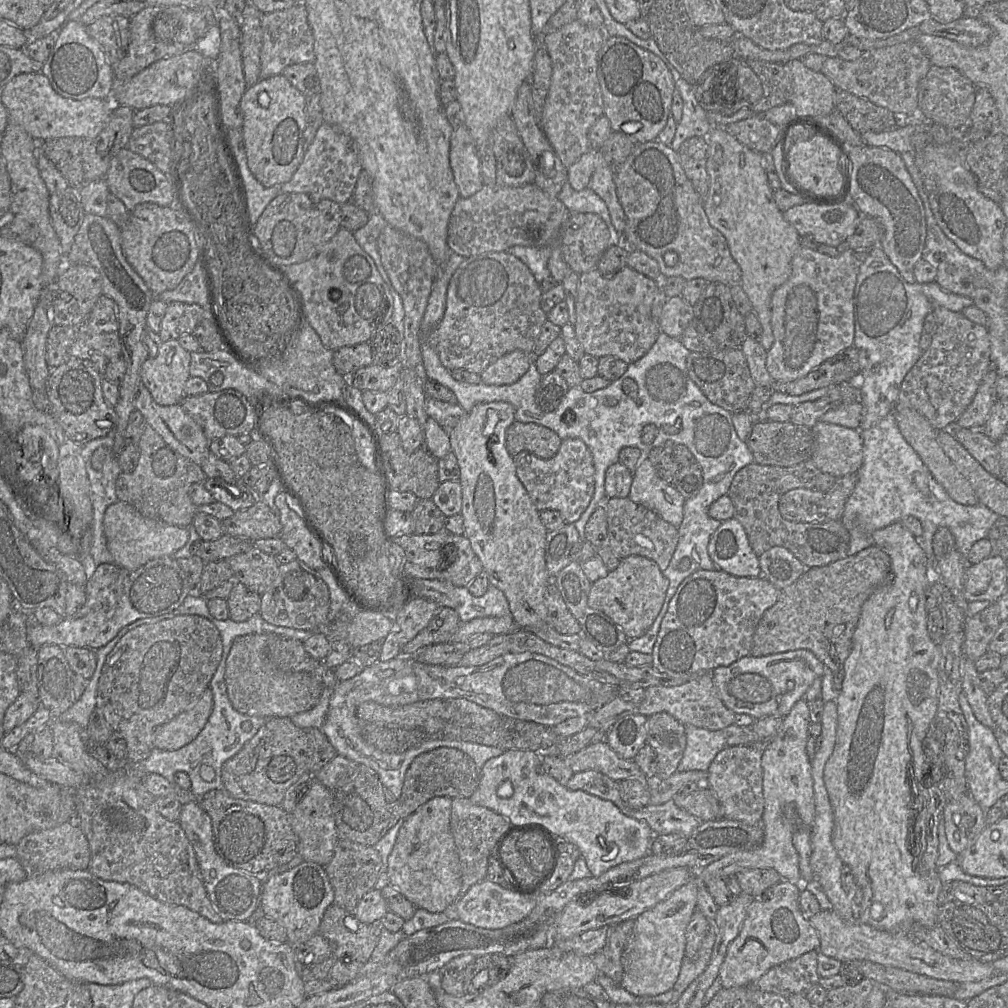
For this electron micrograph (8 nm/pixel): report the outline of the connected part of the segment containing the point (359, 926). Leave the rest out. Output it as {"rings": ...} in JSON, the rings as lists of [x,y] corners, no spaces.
{"rings":[[[332,903],[329,905],[321,918],[319,932],[328,940],[334,957],[341,959],[350,957],[361,963],[369,961],[375,949],[381,932],[380,923],[365,923],[360,921],[354,912],[347,911]]]}

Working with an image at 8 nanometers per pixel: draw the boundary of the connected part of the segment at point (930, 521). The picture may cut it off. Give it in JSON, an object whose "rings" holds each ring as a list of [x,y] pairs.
{"rings":[[[880,245],[869,250],[867,259],[859,268],[853,294],[853,346],[866,354],[867,365],[857,379],[861,387],[859,401],[865,407],[859,428],[863,439],[863,463],[856,472],[857,483],[848,497],[841,519],[850,533],[848,556],[872,546],[871,533],[875,530],[914,516],[922,525],[922,535],[916,539],[931,571],[934,558],[932,540],[938,528],[950,530],[957,550],[965,557],[975,542],[987,538],[999,517],[985,505],[963,505],[953,500],[902,435],[894,415],[902,382],[924,353],[920,340],[925,317],[937,307],[962,312],[969,305],[973,305],[970,298],[948,292],[936,281],[905,281]]]}

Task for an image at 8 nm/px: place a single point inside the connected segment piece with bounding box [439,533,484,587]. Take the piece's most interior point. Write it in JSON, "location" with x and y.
{"location":[464,566]}

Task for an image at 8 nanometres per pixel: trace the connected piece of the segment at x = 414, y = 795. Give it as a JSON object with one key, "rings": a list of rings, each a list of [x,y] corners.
{"rings":[[[448,747],[433,749],[412,761],[405,774],[401,796],[388,803],[376,772],[358,765],[349,782],[329,789],[337,835],[339,839],[374,846],[399,820],[404,820],[432,798],[470,798],[479,785],[480,775],[481,769],[466,753]]]}

